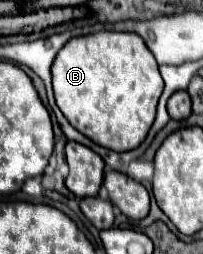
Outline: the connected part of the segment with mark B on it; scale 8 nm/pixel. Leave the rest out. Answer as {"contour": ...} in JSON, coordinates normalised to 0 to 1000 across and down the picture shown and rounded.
{"contour":[[[493,122],[345,154],[256,256],[276,413],[404,531],[571,602],[670,587],[729,531],[798,366],[778,248],[670,130]]]}

